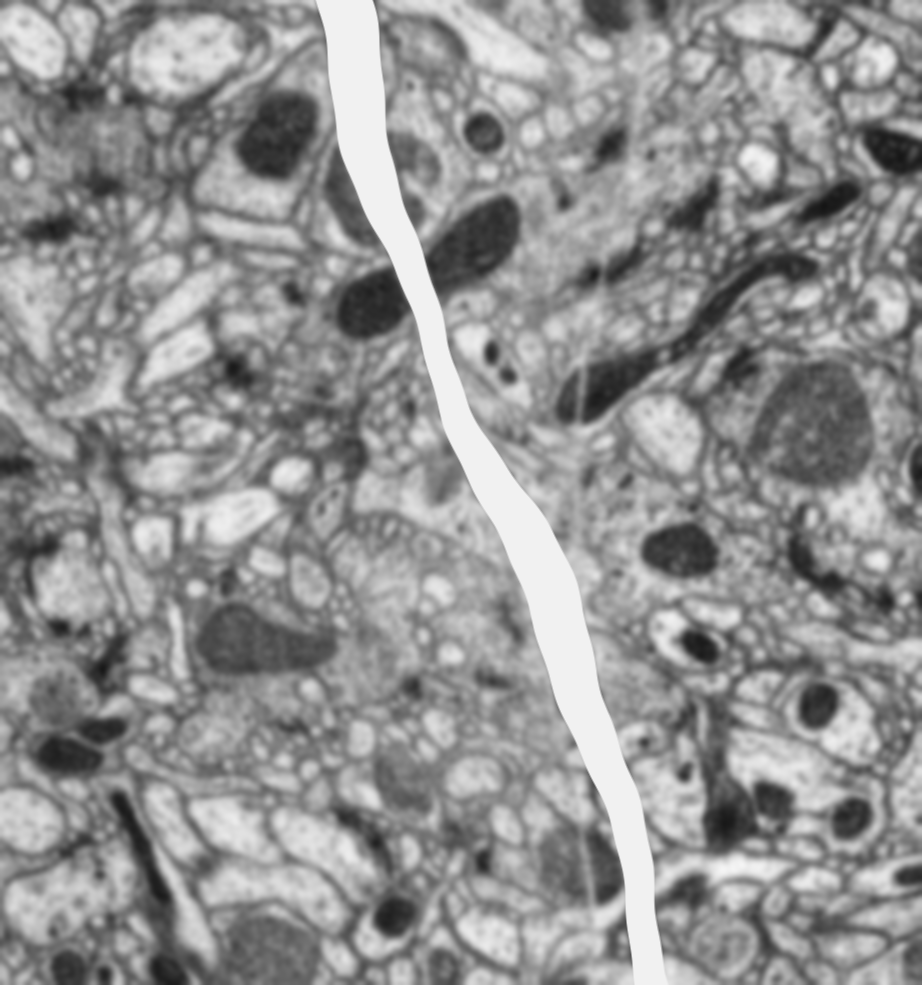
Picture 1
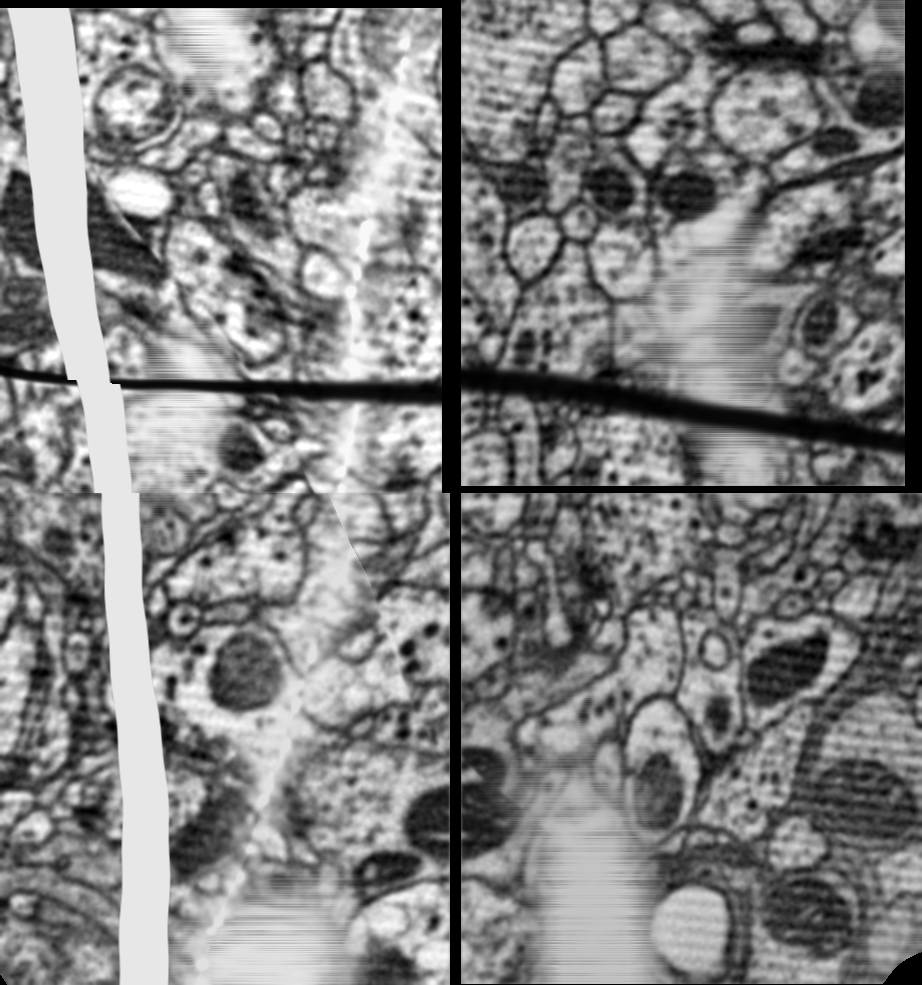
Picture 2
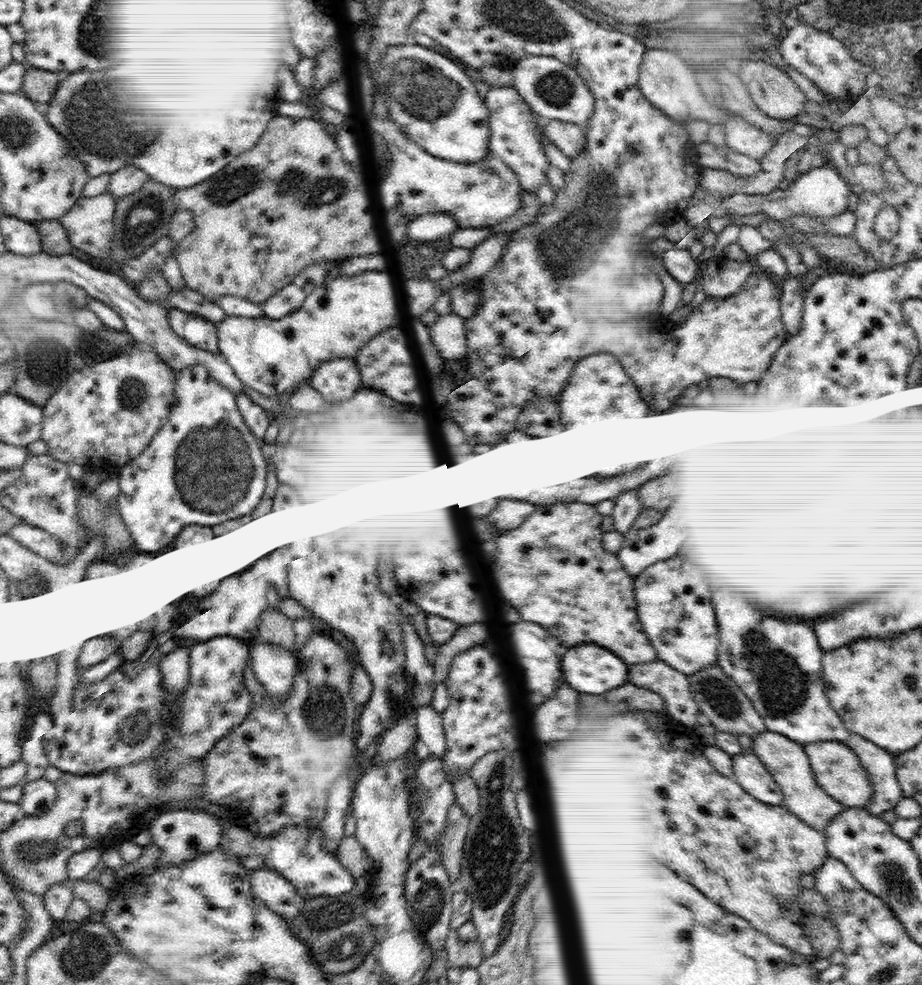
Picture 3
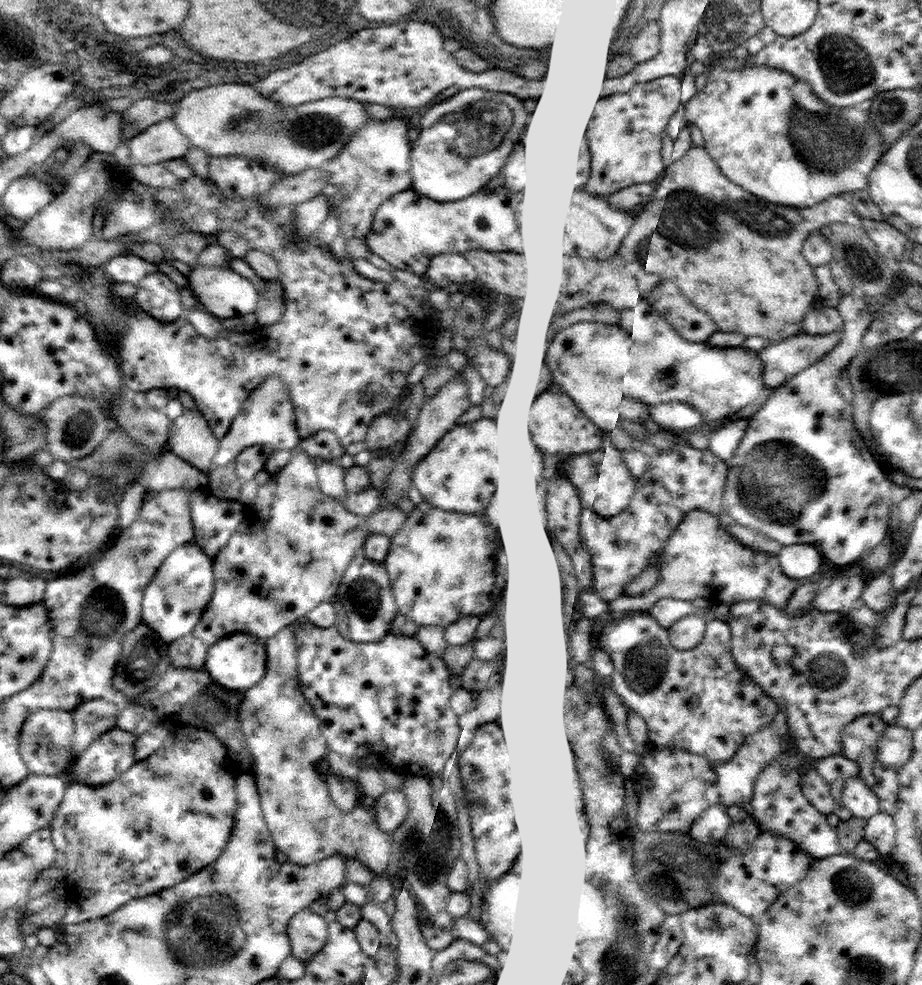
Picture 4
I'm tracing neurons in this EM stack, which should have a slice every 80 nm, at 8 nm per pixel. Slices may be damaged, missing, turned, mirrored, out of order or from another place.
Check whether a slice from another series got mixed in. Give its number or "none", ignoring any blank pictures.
1

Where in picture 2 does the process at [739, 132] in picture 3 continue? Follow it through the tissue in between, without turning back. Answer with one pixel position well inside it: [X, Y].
[858, 599]

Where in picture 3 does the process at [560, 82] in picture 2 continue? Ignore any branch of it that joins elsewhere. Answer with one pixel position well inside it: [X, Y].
[752, 777]

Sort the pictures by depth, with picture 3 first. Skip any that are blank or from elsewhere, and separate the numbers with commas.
3, 4, 2

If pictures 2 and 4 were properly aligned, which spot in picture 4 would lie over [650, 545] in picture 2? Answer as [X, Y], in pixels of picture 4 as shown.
[359, 310]

